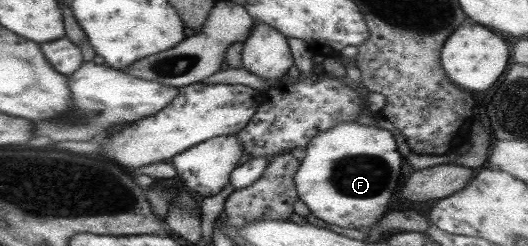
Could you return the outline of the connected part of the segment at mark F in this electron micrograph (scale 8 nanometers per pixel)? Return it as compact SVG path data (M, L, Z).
M342 122L313 136L304 151L305 156L299 162L297 173L293 175L294 185L298 200L311 210L315 218L335 226L361 230L363 227L370 227L389 211L387 202L402 183L401 161L404 159L397 153L395 140L390 132L371 128L367 124Z

